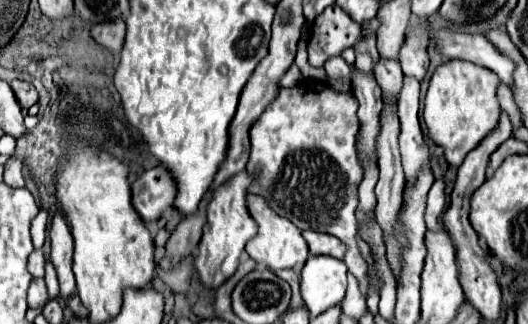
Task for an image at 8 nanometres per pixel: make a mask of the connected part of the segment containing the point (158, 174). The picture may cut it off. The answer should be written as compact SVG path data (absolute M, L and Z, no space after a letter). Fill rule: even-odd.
M162 167L142 173L132 183L132 205L144 223L160 219L174 201L174 181Z

